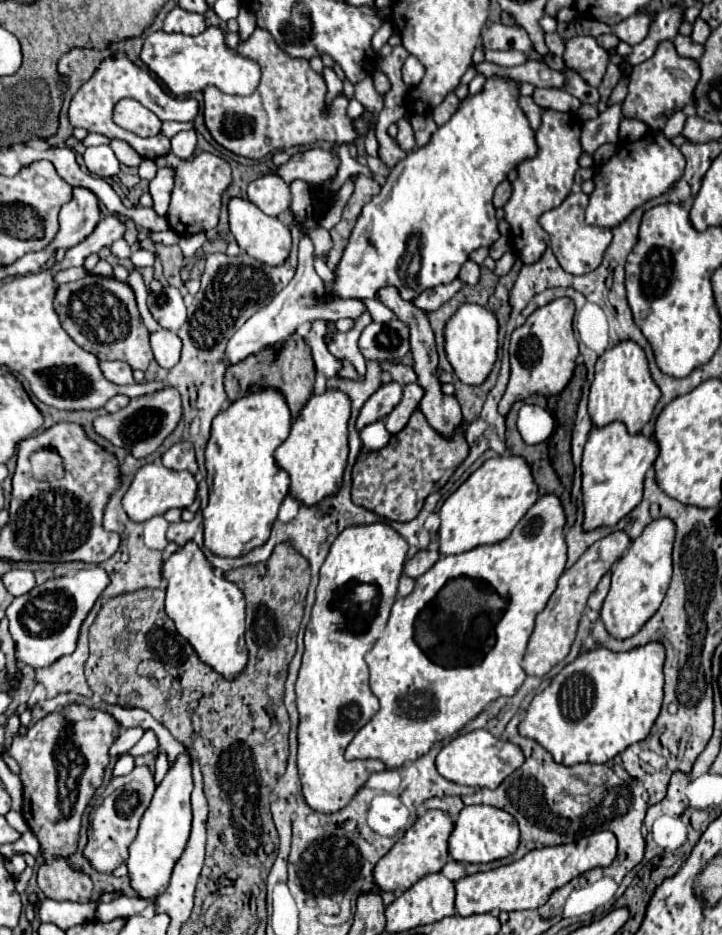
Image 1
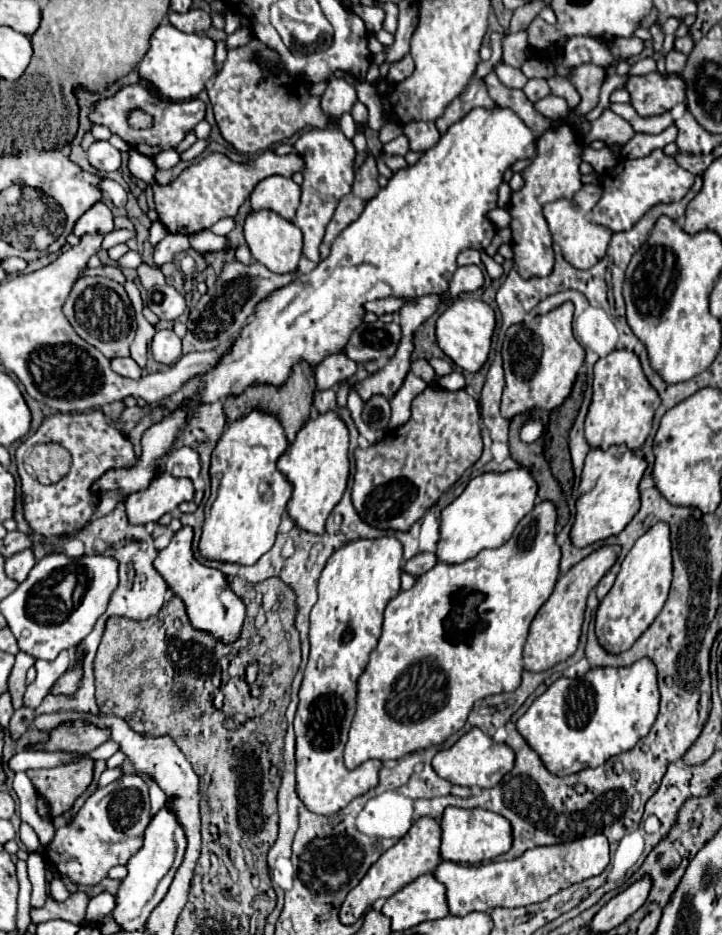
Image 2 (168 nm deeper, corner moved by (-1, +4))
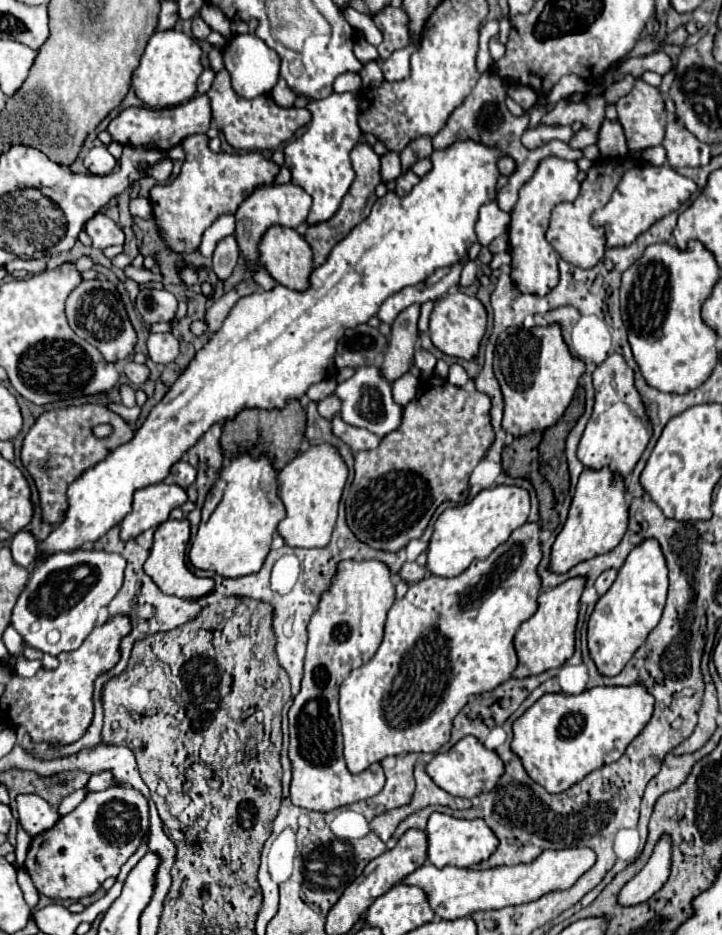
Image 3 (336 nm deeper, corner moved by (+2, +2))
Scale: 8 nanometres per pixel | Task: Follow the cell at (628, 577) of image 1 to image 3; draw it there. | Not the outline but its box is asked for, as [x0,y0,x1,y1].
[588,539,668,675]

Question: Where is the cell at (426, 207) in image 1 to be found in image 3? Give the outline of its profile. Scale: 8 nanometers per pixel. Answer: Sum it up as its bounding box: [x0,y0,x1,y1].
[40,141,502,557]

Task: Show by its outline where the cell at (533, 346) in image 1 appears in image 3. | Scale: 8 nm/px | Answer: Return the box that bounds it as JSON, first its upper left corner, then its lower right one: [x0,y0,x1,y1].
[494,325,584,437]

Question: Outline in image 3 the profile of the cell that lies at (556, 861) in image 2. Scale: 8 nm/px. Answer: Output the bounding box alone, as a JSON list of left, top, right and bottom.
[402,847,596,919]

